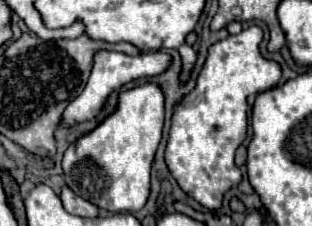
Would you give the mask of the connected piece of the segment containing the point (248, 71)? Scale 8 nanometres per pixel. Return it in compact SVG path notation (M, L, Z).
M250 26L236 36L212 44L196 88L174 110L166 164L180 188L210 210L220 208L224 192L242 178L234 164L234 152L246 138L248 98L274 88L282 76L280 64L260 54L262 36L260 26Z

